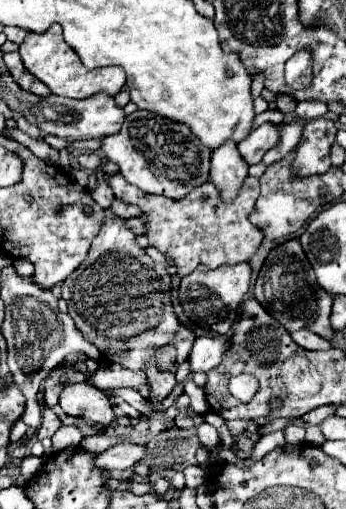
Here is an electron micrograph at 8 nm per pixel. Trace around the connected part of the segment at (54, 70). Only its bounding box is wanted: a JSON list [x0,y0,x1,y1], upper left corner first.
[19,23,125,99]

